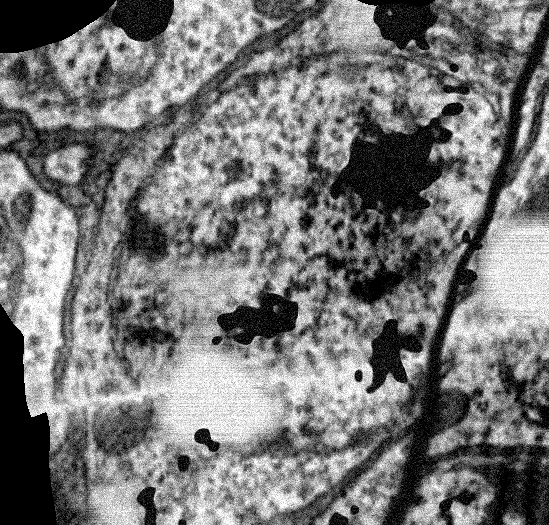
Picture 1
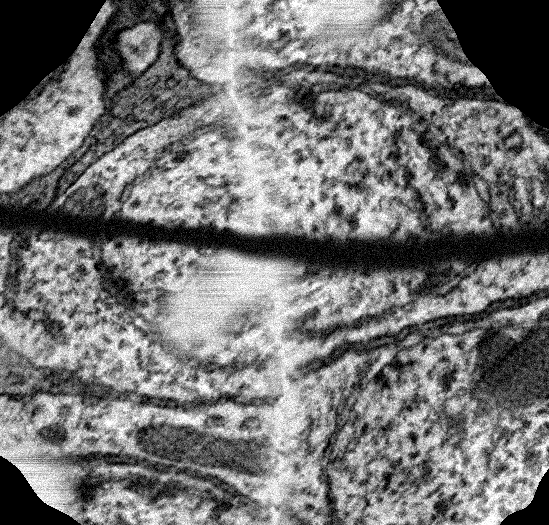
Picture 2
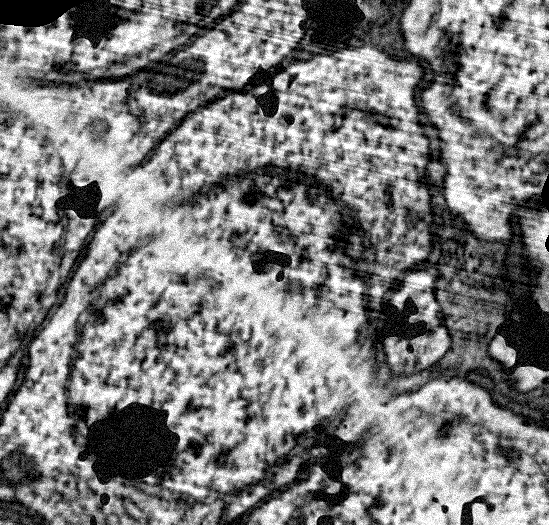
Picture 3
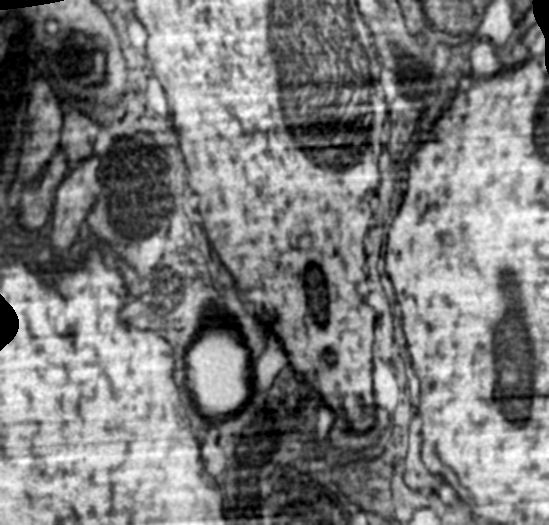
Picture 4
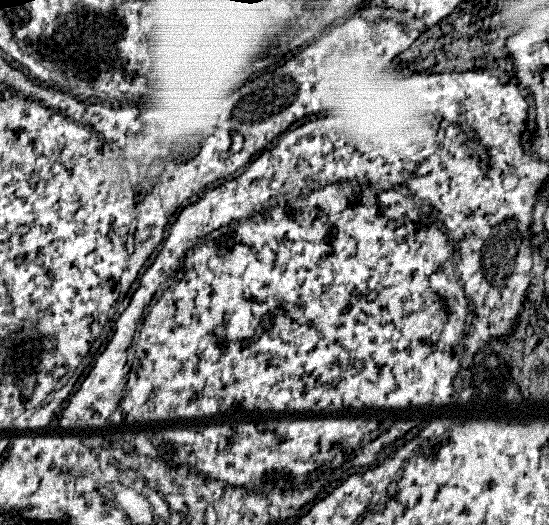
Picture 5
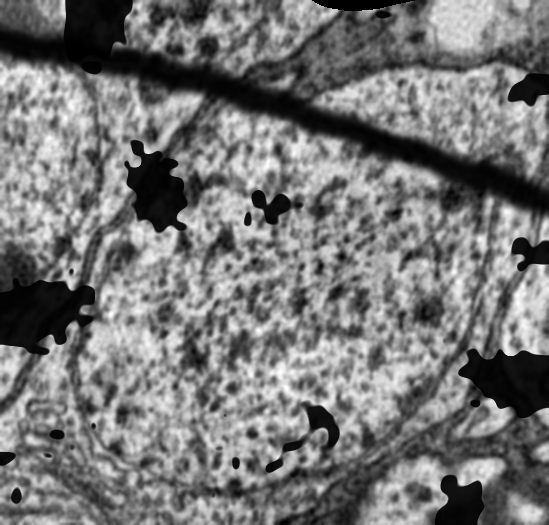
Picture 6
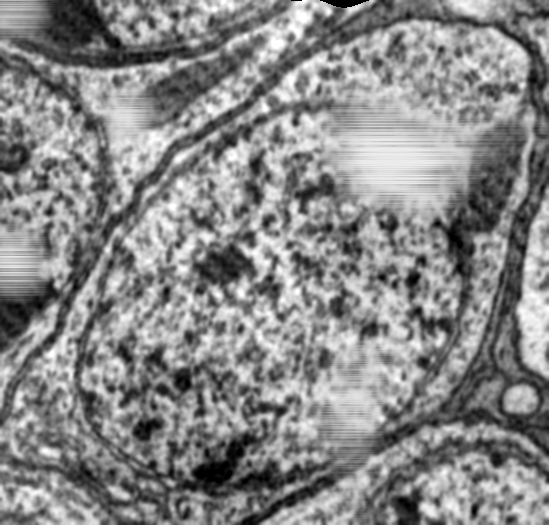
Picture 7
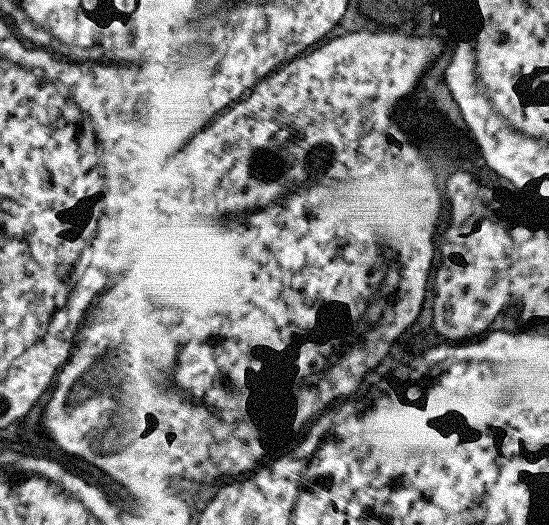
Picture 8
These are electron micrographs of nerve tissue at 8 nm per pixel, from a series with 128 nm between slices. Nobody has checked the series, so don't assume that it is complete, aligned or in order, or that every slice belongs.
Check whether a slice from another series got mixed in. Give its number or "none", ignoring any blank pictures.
4

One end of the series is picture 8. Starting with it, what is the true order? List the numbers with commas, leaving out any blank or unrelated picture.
8, 3, 5, 2, 7, 1, 6

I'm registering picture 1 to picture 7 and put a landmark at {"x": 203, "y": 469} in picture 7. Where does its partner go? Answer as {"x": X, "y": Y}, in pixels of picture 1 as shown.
{"x": 365, "y": 74}

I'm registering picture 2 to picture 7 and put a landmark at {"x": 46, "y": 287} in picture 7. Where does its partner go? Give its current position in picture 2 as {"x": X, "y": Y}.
{"x": 470, "y": 350}

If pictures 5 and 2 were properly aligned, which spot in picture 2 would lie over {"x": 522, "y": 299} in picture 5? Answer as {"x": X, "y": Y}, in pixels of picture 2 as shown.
{"x": 83, "y": 186}

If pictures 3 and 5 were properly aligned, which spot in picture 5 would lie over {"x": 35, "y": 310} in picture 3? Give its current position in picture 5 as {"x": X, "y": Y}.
{"x": 100, "y": 326}

